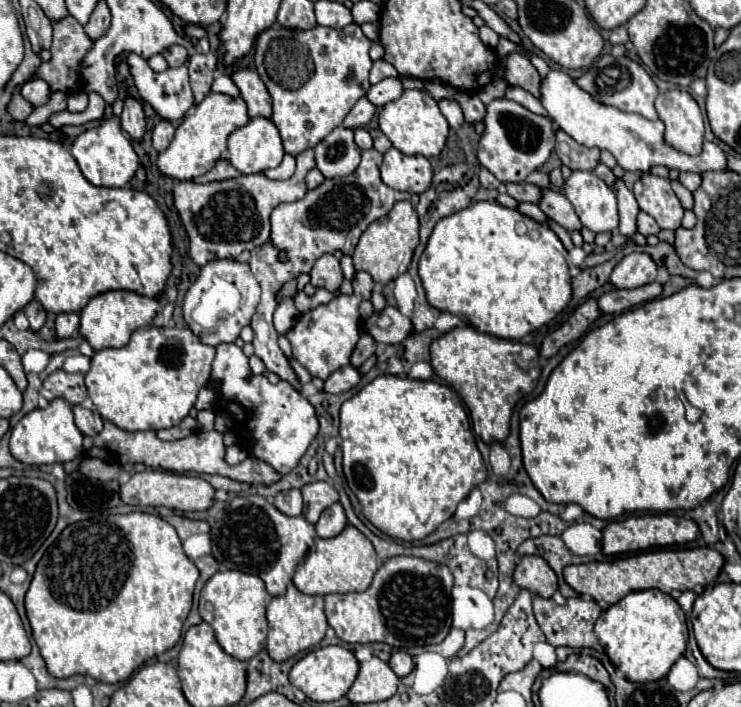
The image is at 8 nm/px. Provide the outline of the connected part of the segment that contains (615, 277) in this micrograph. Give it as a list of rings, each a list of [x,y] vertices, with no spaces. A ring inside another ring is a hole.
[[[645,252],[627,254],[613,270],[611,284],[615,288],[639,288],[657,278],[657,264]]]

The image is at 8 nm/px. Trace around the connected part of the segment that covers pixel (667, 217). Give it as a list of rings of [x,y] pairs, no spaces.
[[[641,176],[635,186],[633,194],[637,198],[637,204],[641,210],[645,210],[649,216],[655,218],[659,228],[675,230],[681,226],[683,218],[683,206],[677,200],[671,182],[661,176]]]

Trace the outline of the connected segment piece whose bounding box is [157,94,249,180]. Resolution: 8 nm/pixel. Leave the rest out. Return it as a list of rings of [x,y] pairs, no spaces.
[[[209,94],[201,104],[193,106],[191,112],[177,126],[175,136],[167,150],[157,156],[157,170],[173,180],[193,180],[213,168],[213,164],[227,150],[227,136],[249,122],[247,106],[243,98],[227,94]]]

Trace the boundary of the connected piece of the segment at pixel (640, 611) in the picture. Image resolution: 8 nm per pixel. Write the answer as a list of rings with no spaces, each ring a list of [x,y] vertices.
[[[639,590],[639,592],[629,592],[623,600],[609,606],[597,618],[595,636],[599,638],[599,643],[605,648],[613,666],[617,670],[621,670],[627,676],[627,680],[631,680],[631,682],[653,682],[653,680],[665,678],[669,668],[675,664],[675,660],[685,654],[687,620],[685,620],[681,606],[669,594],[665,594],[661,590]]]

